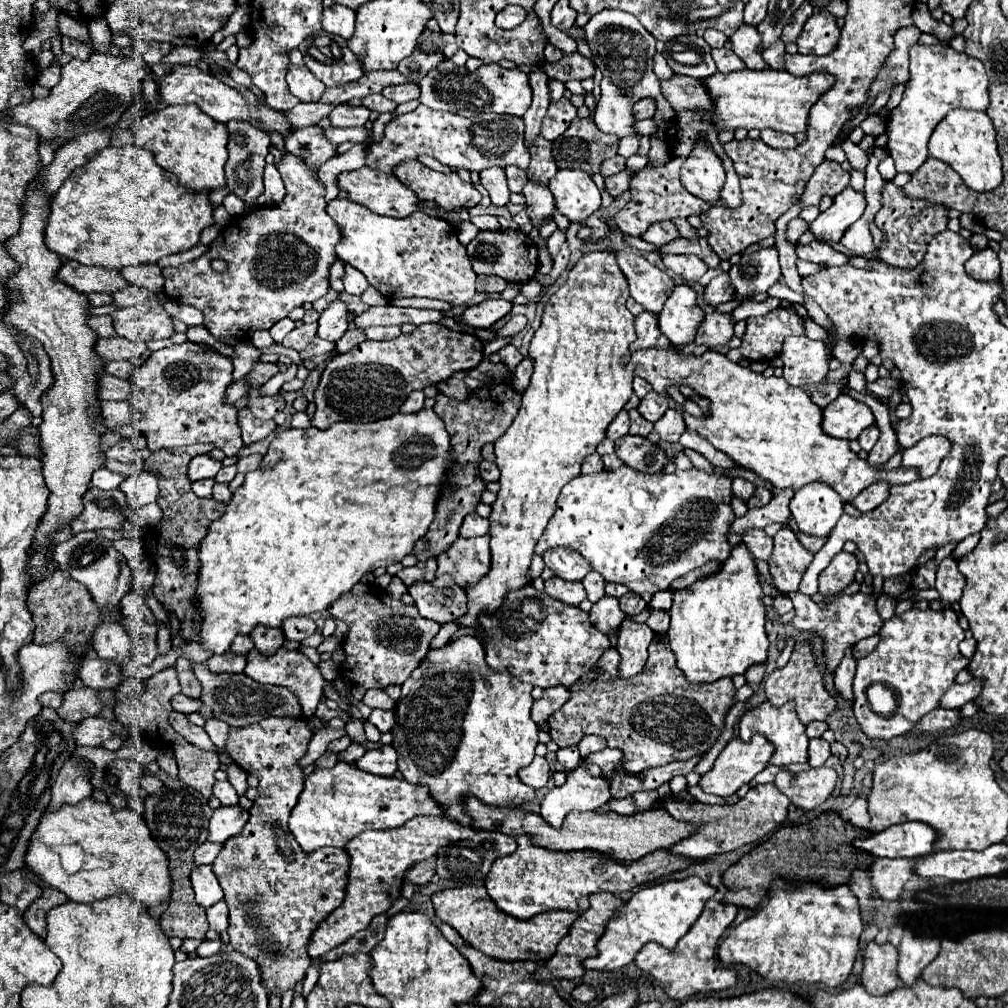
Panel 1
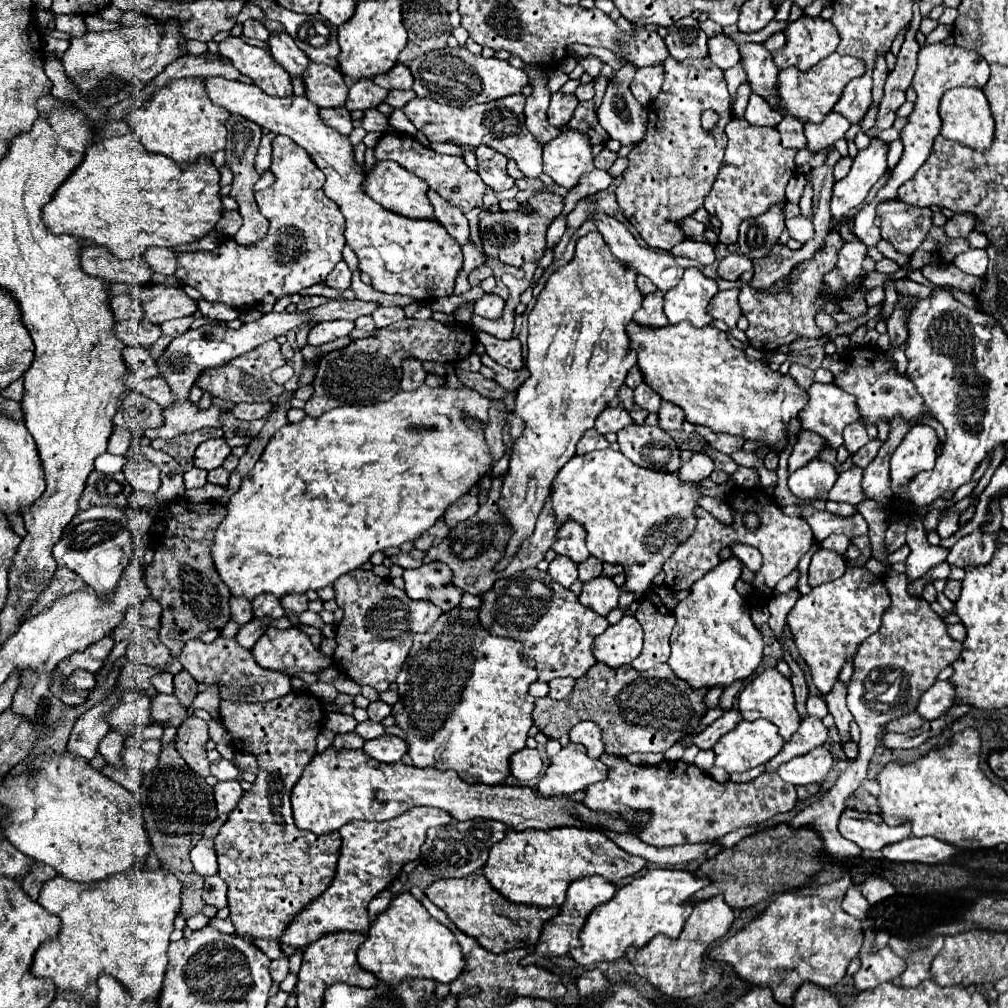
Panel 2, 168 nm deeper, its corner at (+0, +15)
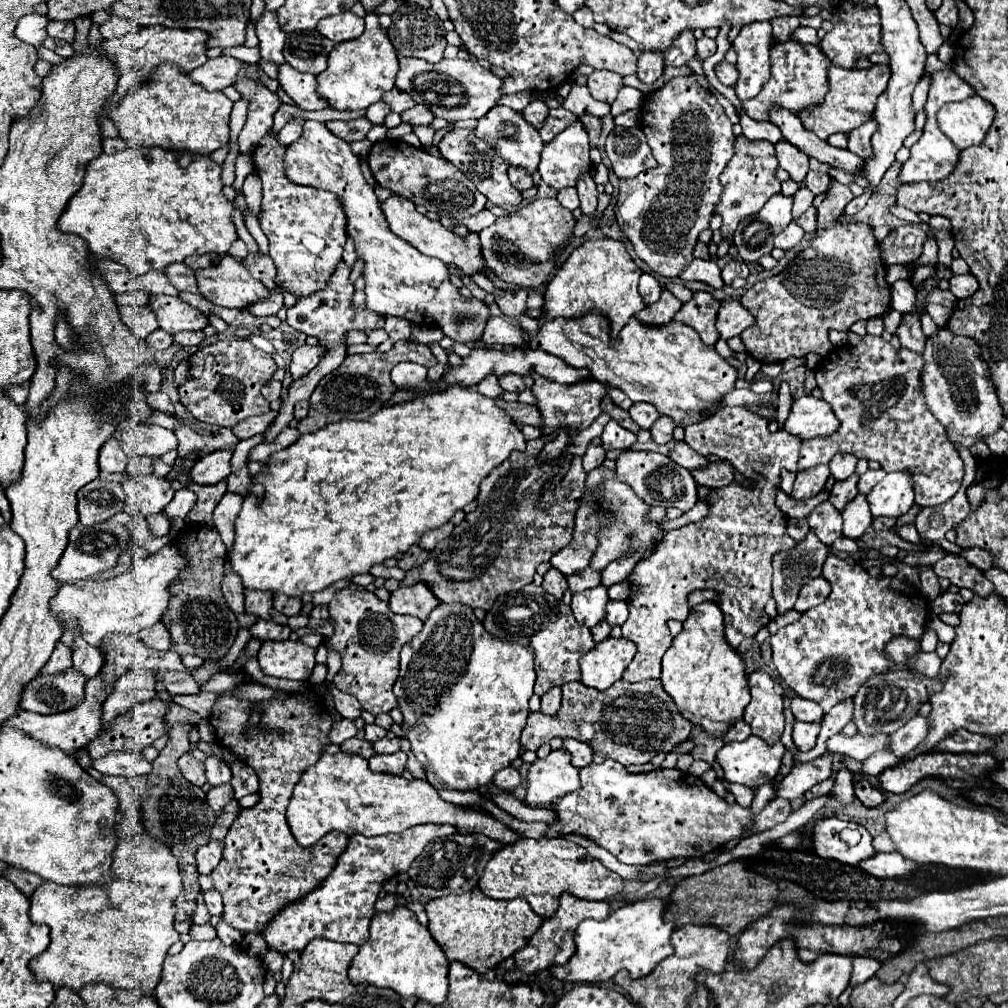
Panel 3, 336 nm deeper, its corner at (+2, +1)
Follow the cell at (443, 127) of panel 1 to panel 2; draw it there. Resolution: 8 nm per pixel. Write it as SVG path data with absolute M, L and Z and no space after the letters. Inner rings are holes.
M506 96L504 100L492 100L488 104L476 104L476 106L448 106L438 104L428 98L410 100L402 110L408 116L408 120L430 140L430 142L448 142L454 140L462 146L478 148L478 146L490 146L504 154L506 158L512 158L524 176L538 178L542 174L542 148L532 140L532 134L528 132L524 124L524 102L526 96Z

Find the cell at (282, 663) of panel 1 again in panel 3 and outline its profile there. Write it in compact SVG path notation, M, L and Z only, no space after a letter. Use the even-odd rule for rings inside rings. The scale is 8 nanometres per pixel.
M294 640L262 642L258 662L264 674L286 680L308 680L312 674L316 650Z

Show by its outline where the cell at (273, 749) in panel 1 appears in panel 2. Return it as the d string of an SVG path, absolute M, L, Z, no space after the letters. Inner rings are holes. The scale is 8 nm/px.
M308 690L290 692L282 698L258 702L258 704L230 704L220 702L220 718L232 734L234 750L250 752L258 760L258 776L252 788L246 792L244 800L228 814L228 820L214 838L218 854L218 876L228 884L228 908L230 920L238 936L248 940L268 938L282 942L282 934L288 922L302 912L312 900L316 900L334 880L336 864L340 856L340 834L316 836L314 832L304 832L294 826L290 808L290 790L302 776L306 764L316 754L316 736L324 724L322 702Z

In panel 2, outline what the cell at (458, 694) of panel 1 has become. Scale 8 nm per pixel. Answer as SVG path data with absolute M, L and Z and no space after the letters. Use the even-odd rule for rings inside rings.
M454 608L454 612L444 612L440 616L440 620L424 634L416 636L412 652L408 654L408 660L404 664L404 668L400 670L396 684L398 684L398 696L400 700L392 706L392 716L396 720L396 726L402 728L402 732L406 734L406 744L408 744L408 756L412 758L414 766L420 768L440 768L440 770L456 770L458 776L469 784L502 784L508 776L510 776L510 756L516 754L518 750L522 750L526 746L526 738L528 738L528 730L532 728L532 708L534 708L534 698L528 694L528 686L536 680L536 670L532 662L526 662L520 654L520 642L518 640L508 640L508 638L496 638L496 636L488 636L488 632L484 632L480 628L480 622L476 620L476 610L460 610Z

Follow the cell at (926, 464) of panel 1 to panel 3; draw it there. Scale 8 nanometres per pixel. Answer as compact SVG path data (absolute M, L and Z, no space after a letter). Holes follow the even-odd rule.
M890 472L878 482L868 494L872 516L902 516L914 504L914 492L910 486L910 476L902 472Z

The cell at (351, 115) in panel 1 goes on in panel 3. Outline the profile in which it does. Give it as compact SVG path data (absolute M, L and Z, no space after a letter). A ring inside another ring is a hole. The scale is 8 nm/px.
M280 64L278 66L278 84L302 110L328 108L326 102L322 102L322 98L318 98L318 94L316 94L316 76L312 76L312 74L302 74L288 64Z

